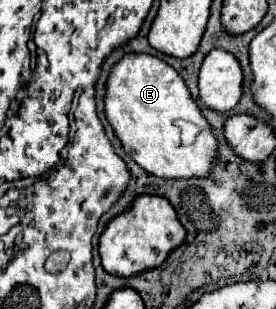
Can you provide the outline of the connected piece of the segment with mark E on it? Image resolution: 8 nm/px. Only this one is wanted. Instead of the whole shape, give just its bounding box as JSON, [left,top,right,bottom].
[105,54,219,178]

